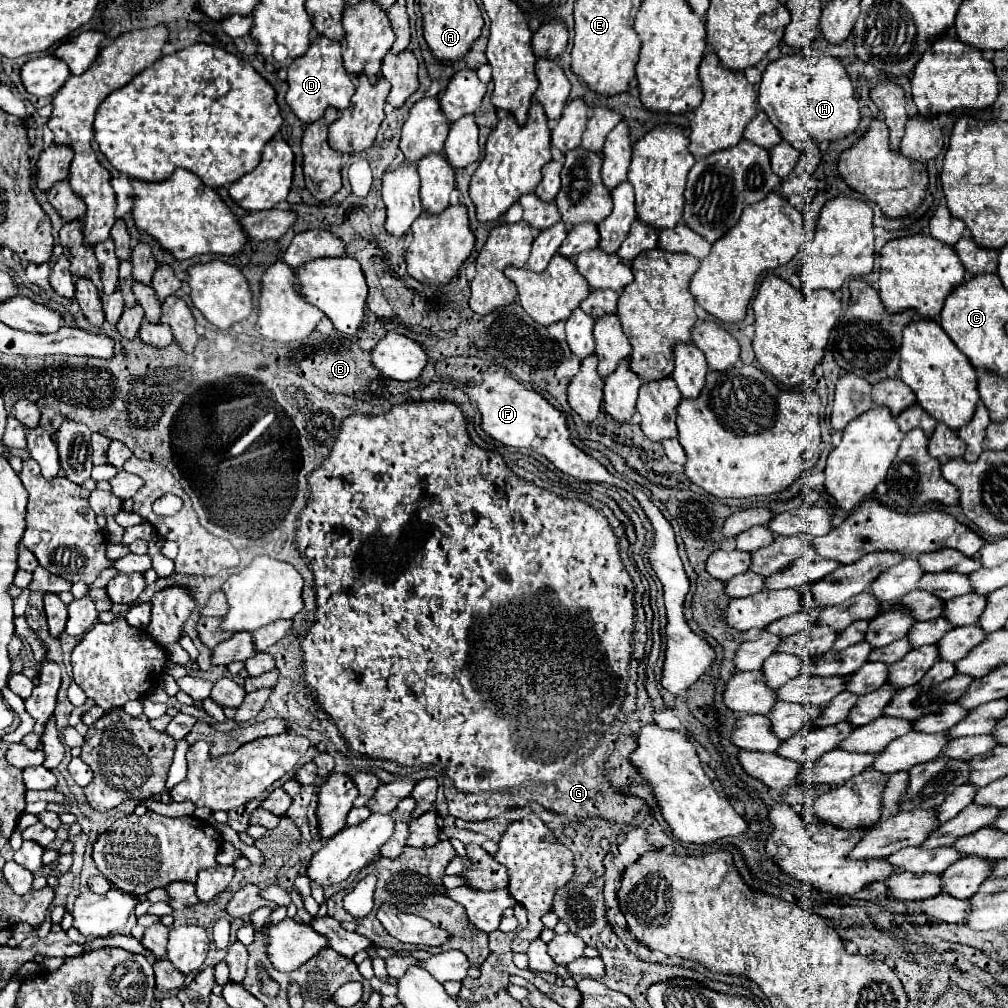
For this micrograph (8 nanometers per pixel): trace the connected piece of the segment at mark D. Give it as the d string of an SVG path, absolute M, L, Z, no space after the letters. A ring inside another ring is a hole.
M317 37L307 55L303 55L301 59L295 59L289 67L289 75L287 75L287 103L291 107L291 111L295 113L297 119L301 119L305 125L315 123L317 119L321 119L321 115L325 113L327 107L335 107L337 111L345 111L351 105L351 97L355 93L355 85L353 79L349 75L345 75L345 67L343 67L343 59L341 59L341 45L325 39L325 37Z

